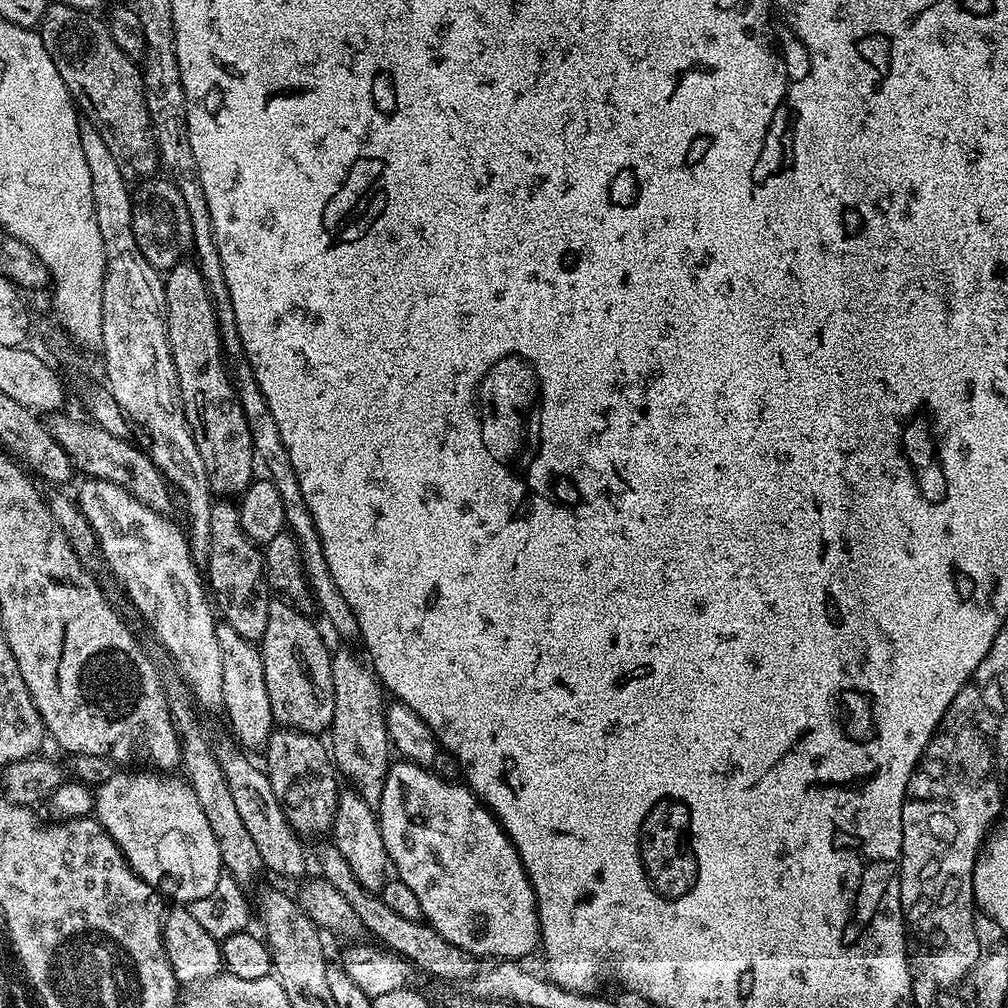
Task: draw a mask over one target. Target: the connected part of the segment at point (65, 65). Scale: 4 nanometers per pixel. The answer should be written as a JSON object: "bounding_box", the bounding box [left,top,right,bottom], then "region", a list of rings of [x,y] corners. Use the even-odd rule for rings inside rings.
{"bounding_box":[38,2,158,182],"region":[[[52,2],[45,10],[38,31],[54,66],[58,66],[58,74],[62,74],[62,82],[66,82],[79,115],[89,120],[94,130],[98,130],[102,142],[106,142],[106,150],[110,150],[114,162],[118,162],[118,170],[122,170],[124,179],[129,182],[153,179],[158,172],[158,157],[156,139],[150,127],[145,104],[144,76],[138,68],[137,61],[132,60],[118,48],[118,44],[111,36],[109,25],[96,16],[99,15],[83,12],[81,8],[66,6],[62,2]]]}

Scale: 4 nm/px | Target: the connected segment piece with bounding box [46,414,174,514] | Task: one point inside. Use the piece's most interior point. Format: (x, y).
(92, 450)

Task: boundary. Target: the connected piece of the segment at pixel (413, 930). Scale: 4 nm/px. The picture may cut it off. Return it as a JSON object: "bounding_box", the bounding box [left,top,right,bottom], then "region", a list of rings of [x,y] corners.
{"bounding_box":[316,842,478,982],"region":[[[325,842],[325,844],[317,846],[316,864],[320,867],[319,875],[323,880],[330,886],[334,886],[334,890],[338,890],[338,894],[342,894],[342,898],[346,898],[346,902],[350,902],[354,914],[358,914],[358,918],[362,922],[364,932],[367,935],[372,935],[373,941],[381,940],[381,942],[376,942],[383,945],[388,952],[403,956],[413,969],[419,970],[421,968],[426,975],[437,976],[440,980],[464,980],[464,982],[468,982],[476,975],[478,971],[477,957],[472,956],[469,952],[464,952],[450,942],[446,942],[427,922],[410,920],[402,918],[400,914],[394,914],[394,910],[390,910],[390,906],[386,906],[386,902],[382,902],[377,893],[367,892],[354,878],[350,864],[346,862],[346,858],[342,858],[342,854],[336,849],[335,844]]]}

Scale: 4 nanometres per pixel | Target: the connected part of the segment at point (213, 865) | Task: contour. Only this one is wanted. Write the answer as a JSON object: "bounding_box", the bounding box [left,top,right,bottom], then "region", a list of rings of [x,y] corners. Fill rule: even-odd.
{"bounding_box":[94,770,222,906],"region":[[[152,770],[117,771],[109,781],[95,789],[94,818],[104,827],[106,834],[110,834],[136,875],[156,889],[161,897],[188,906],[198,898],[206,898],[214,886],[218,886],[222,865],[214,830],[210,830],[210,822],[206,822],[206,814],[202,814],[194,790],[187,779],[177,776],[157,774]]]}

